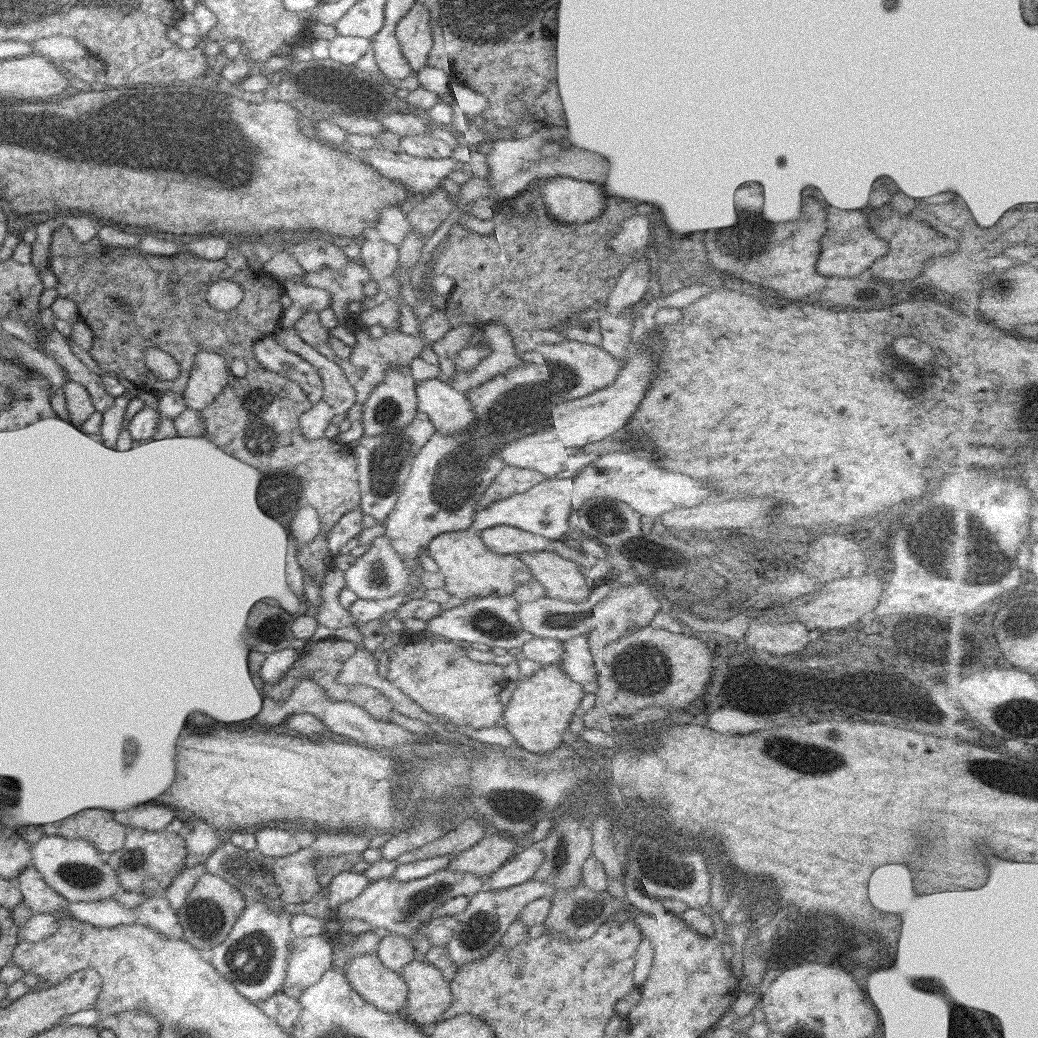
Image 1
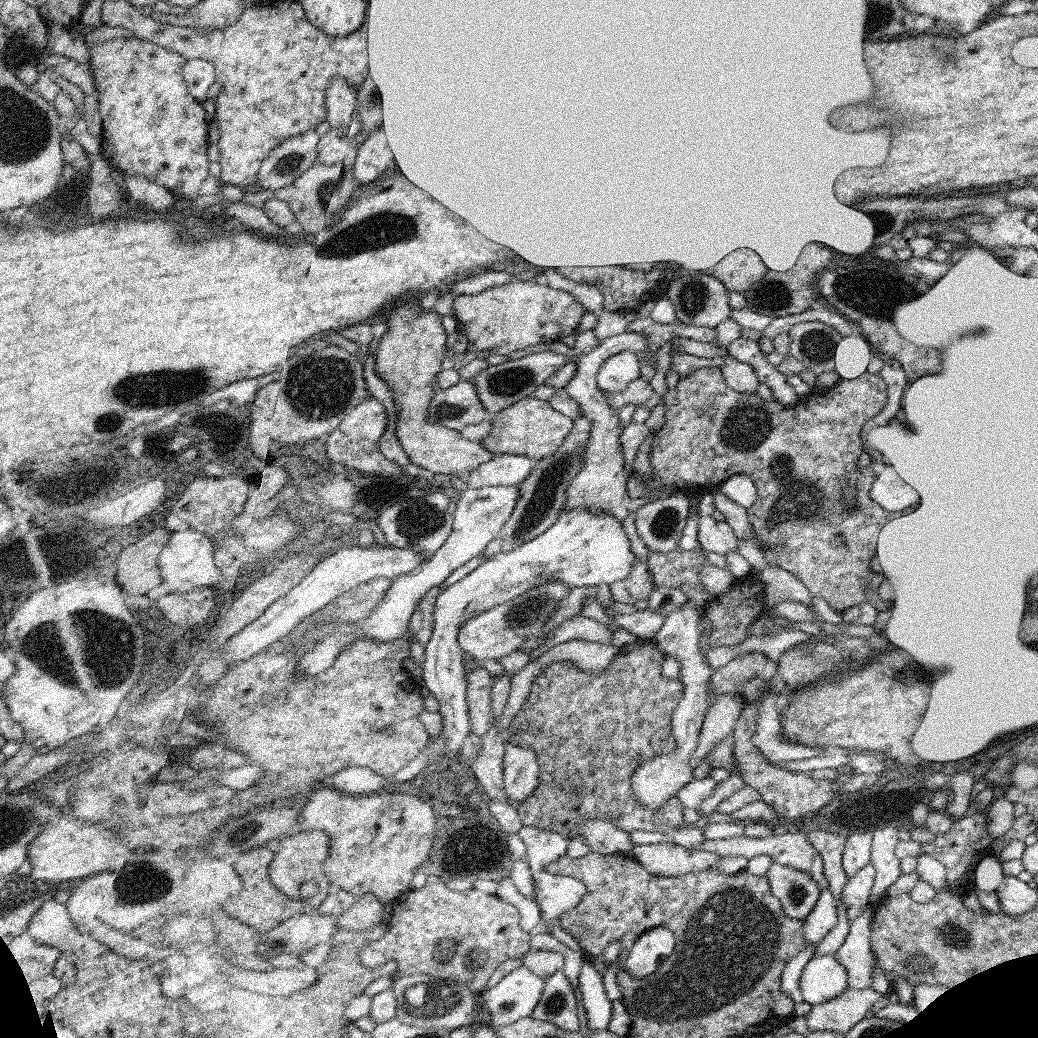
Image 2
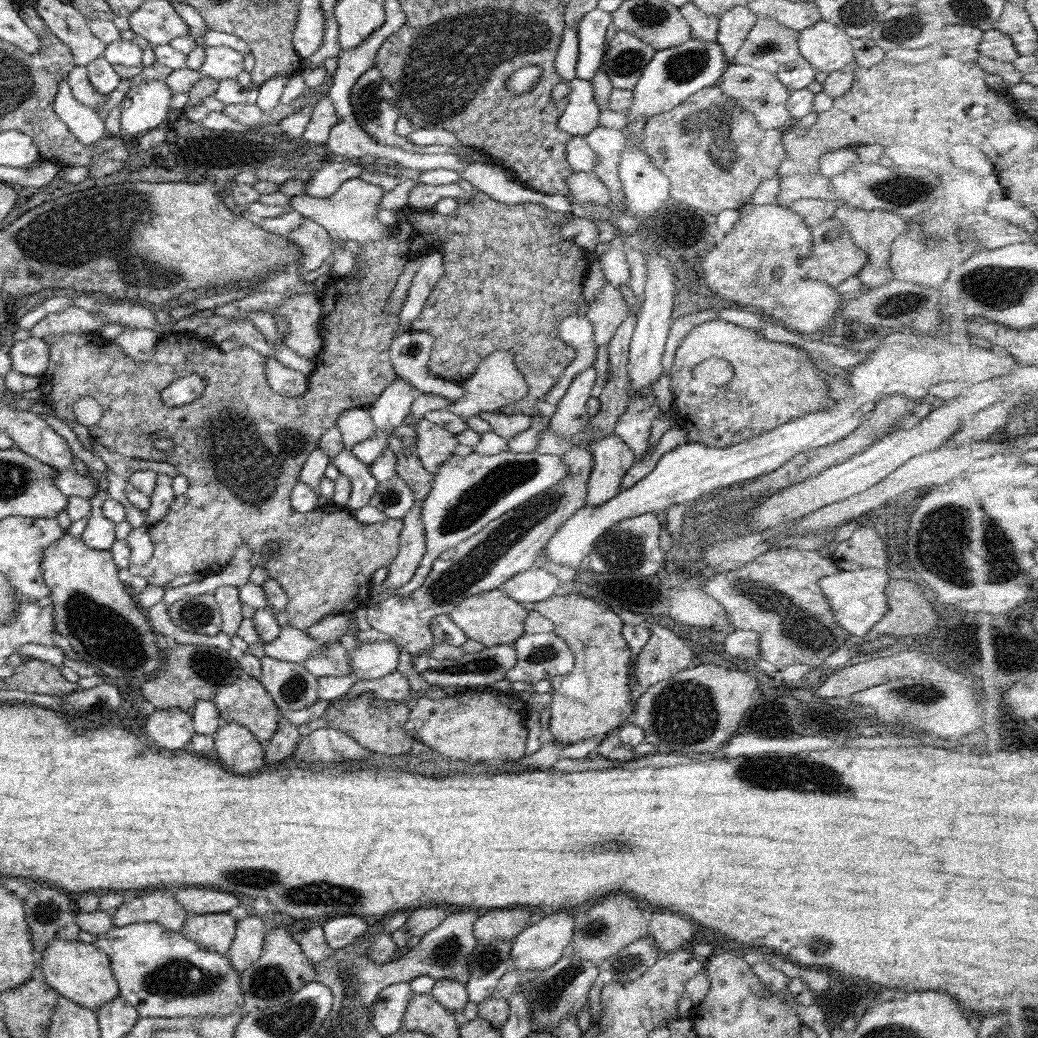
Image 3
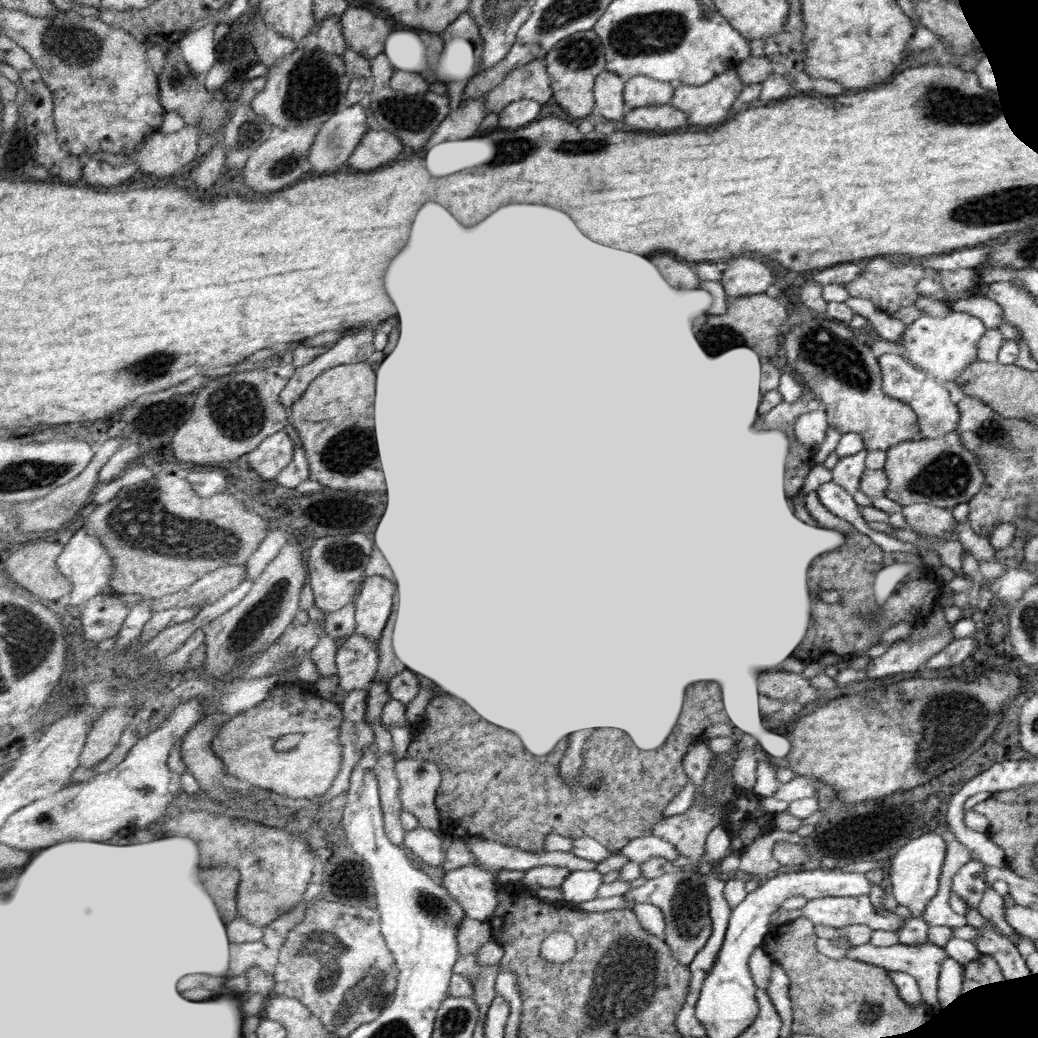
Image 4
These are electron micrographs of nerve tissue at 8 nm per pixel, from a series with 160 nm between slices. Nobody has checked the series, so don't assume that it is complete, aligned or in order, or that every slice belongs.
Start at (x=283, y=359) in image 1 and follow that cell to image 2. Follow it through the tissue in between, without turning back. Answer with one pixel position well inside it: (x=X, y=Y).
(x=736, y=516)

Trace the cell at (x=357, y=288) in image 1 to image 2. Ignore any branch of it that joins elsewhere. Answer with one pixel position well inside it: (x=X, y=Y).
(x=725, y=681)

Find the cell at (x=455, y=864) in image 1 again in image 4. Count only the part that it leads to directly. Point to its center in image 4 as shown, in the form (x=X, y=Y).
(x=377, y=147)

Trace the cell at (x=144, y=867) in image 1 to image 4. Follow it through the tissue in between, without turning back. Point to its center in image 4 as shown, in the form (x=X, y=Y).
(x=640, y=91)

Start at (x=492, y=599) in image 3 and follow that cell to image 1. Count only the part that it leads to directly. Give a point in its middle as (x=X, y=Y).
(x=470, y=569)

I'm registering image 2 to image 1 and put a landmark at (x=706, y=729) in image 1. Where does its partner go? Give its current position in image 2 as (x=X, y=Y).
(x=230, y=380)

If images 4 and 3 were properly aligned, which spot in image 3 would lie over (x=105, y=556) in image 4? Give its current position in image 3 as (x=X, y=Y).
(x=852, y=602)

